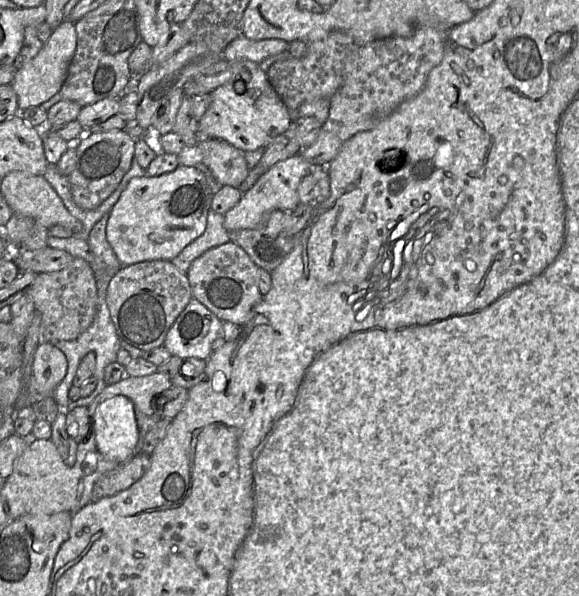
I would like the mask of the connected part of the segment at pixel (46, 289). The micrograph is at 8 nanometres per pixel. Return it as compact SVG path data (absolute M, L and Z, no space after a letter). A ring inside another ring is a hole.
M74 258L66 268L52 273L38 274L24 295L28 295L34 303L36 311L41 314L39 344L76 339L92 324L98 303L96 277L89 262L82 258Z

